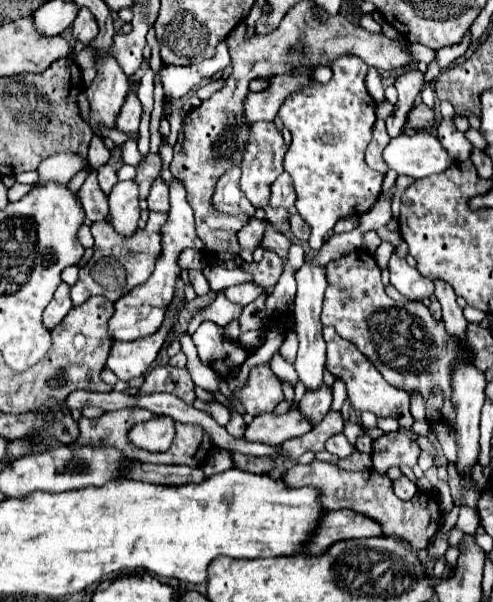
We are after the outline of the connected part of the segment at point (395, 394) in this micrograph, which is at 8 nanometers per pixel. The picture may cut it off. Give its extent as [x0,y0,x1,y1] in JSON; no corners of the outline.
[323,326,413,428]

